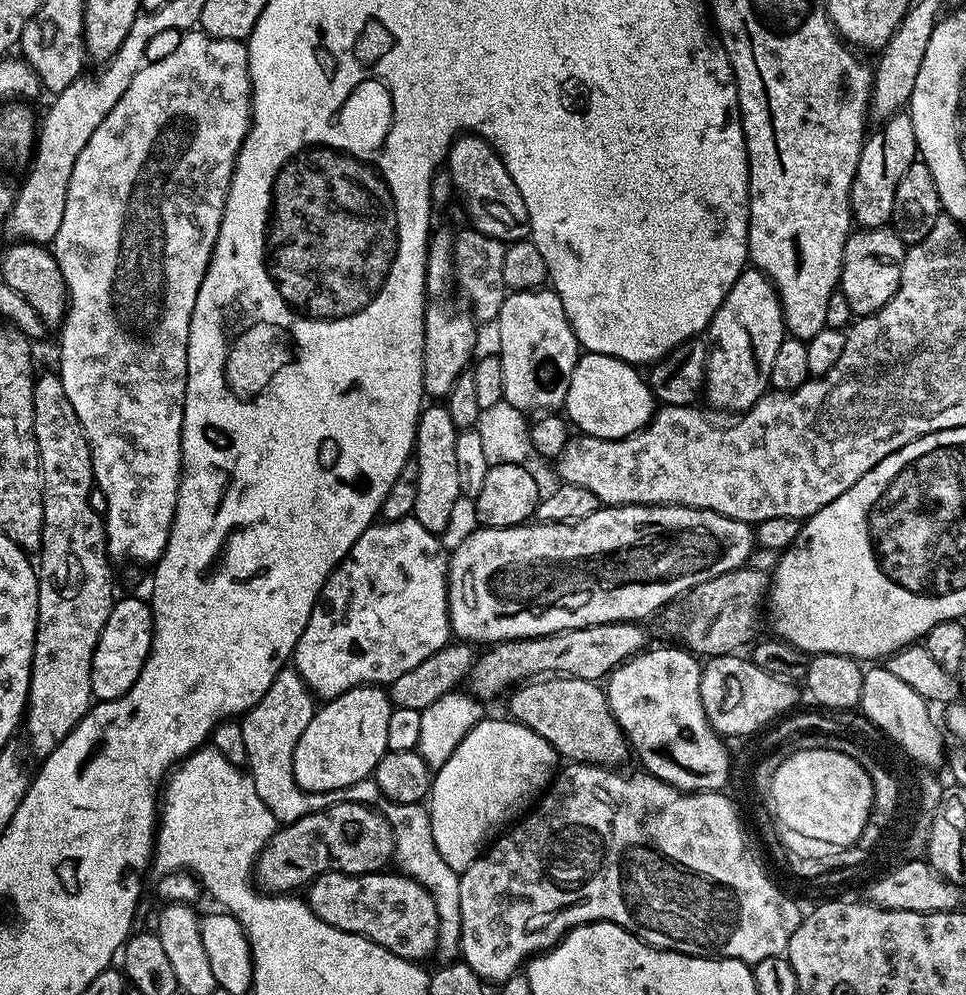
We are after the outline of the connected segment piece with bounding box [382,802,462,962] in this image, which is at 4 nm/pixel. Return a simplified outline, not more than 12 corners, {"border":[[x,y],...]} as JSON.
{"border":[[423,803],[383,805],[394,864],[434,898],[439,955],[460,950],[460,873]]}

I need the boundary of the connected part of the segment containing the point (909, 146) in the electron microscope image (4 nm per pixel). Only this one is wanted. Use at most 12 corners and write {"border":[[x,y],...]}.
{"border":[[897,112],[864,141],[852,183],[860,228],[891,221],[894,190],[918,159]]}

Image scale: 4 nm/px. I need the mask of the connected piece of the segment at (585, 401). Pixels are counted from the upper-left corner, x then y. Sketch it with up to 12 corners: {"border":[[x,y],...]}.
{"border":[[584,352],[563,415],[577,433],[621,440],[654,397],[624,360]]}

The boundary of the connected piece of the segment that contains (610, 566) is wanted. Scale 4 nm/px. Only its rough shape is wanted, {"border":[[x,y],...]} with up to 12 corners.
{"border":[[673,504],[476,526],[448,627],[491,646],[644,622],[745,567],[754,528]]}

